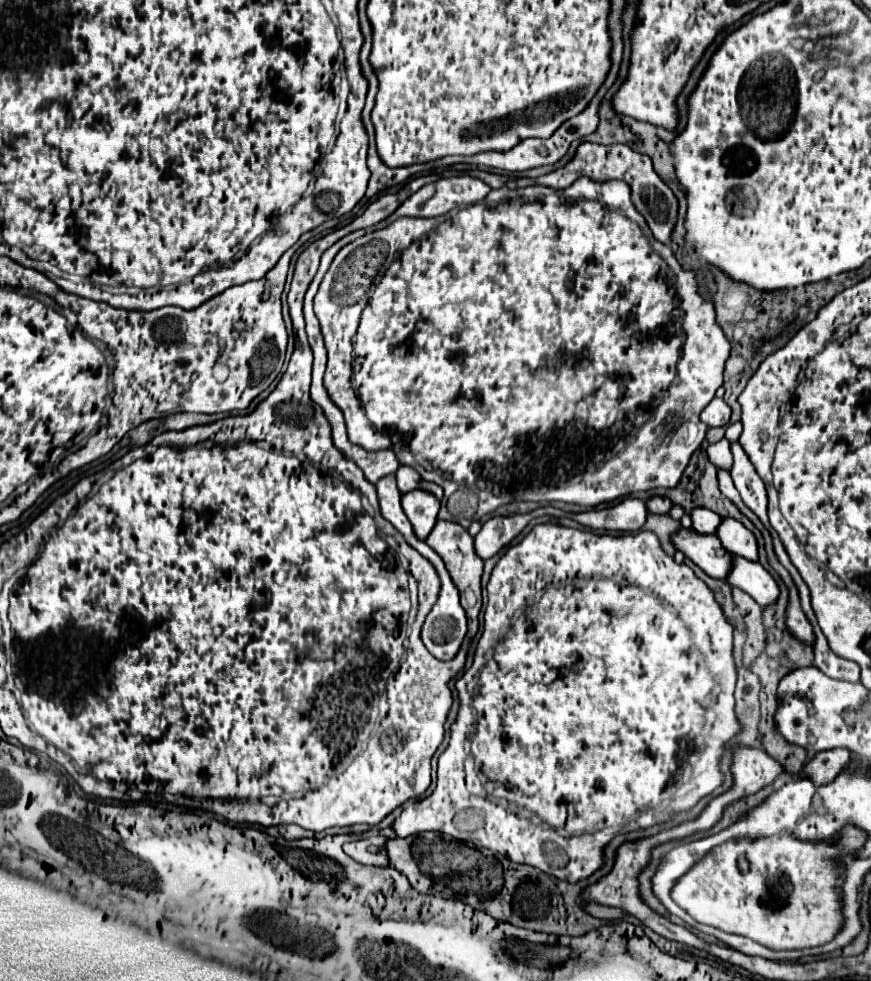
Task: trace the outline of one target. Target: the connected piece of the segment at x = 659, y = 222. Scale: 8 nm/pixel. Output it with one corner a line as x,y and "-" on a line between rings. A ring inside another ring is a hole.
582,143
576,151
576,157
562,169
544,175
540,179
534,179
534,183
538,185
546,185
552,189
566,189
570,187
576,179
580,177
592,177
594,181
610,181
610,179
622,179
630,185
632,189
632,201
636,205
636,209
644,215
644,219
648,221
654,237
660,243
668,243
672,239
672,231
676,227
678,221
678,199
674,197
672,189
660,179
660,175
656,175
652,161
648,159
648,155
642,155
638,151
632,151
628,145
596,145
596,143

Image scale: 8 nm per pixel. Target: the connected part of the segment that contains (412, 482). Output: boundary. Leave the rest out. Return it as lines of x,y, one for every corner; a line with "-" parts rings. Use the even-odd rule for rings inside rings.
400,467
396,471
396,481
398,481
398,489
402,493
408,493
408,491
414,491
414,489
422,489
422,491
428,491
432,493
436,499
442,499
442,487
438,487
436,483
428,483
424,481
412,467

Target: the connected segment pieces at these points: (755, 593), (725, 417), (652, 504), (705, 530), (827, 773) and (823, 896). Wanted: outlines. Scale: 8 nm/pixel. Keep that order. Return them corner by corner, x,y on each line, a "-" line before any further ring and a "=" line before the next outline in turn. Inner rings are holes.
734,557
732,565
732,573
726,579
728,585
744,589
760,607
770,607
776,603
780,595
778,583
760,563
748,561
744,557
=
714,397
708,407
702,411
700,419
708,425
708,427
724,427
730,421
730,407
724,403
724,399
=
652,497
650,501
646,501
648,511
656,513
656,515
668,515
672,509
672,501
666,497
=
698,507
692,511
692,523
700,535
712,535
716,533
716,527
722,523
722,517
716,515
714,511
=
844,747
820,751
806,763
806,767
800,773
794,775
794,779
808,779
820,787
828,785
832,783
832,779
836,779
836,775
840,775
840,771
848,765
848,761
850,751
=
788,835
758,841
728,841
712,849
700,863
696,863
672,889
674,901
684,907
698,923
708,923
728,933
744,935
762,943
768,949
806,949
824,945
842,927
840,903
840,867
836,857
840,847
828,843
798,841

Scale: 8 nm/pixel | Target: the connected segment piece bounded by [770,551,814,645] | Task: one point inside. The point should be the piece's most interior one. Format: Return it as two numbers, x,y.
795,619

